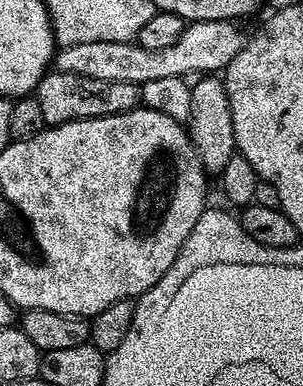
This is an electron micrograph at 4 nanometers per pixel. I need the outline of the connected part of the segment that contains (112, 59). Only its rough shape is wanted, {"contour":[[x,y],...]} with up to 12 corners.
{"contour":[[191,21],[172,47],[72,43],[59,73],[141,87],[225,70],[238,21]]}

